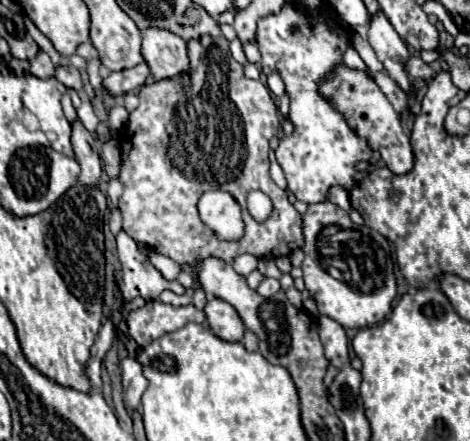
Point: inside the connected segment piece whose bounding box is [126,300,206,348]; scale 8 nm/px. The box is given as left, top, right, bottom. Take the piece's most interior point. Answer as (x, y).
(155, 319)

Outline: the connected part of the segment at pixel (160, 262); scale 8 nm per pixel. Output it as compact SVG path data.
M150 252L148 258L150 258L150 262L156 266L156 270L158 270L166 280L174 280L174 278L178 276L180 268L184 268L184 266L178 266L176 262L172 262L170 258L166 258L166 256L162 256L162 254L156 254L156 252Z

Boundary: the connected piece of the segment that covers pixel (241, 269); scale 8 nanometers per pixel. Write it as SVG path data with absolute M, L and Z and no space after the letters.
M242 254L234 260L234 270L240 276L248 276L252 270L256 270L256 266L258 266L258 258L252 254Z

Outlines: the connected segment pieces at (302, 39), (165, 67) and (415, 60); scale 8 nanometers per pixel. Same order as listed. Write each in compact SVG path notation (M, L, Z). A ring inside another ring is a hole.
M286 4L280 14L258 20L256 30L258 48L262 54L260 66L264 74L280 70L286 92L290 94L290 120L294 122L294 134L280 140L276 160L284 170L288 190L296 196L296 200L306 204L326 200L326 190L334 184L350 190L354 186L354 164L372 156L368 144L344 122L344 118L340 118L340 114L336 114L336 110L332 110L332 106L328 106L328 100L320 98L316 90L320 78L326 78L332 66L342 62L342 54L346 46L350 46L348 34L338 36L336 32L328 30L328 18L328 8L310 12L300 6ZM294 24L300 28L298 34L290 32L290 26Z
M164 28L142 30L142 56L156 80L174 78L188 70L186 42Z
M410 56L408 60L406 60L406 74L410 76L410 78L424 78L424 80L428 80L428 78L432 78L434 76L434 72L432 72L432 68L426 64L426 62L422 62L418 56Z

